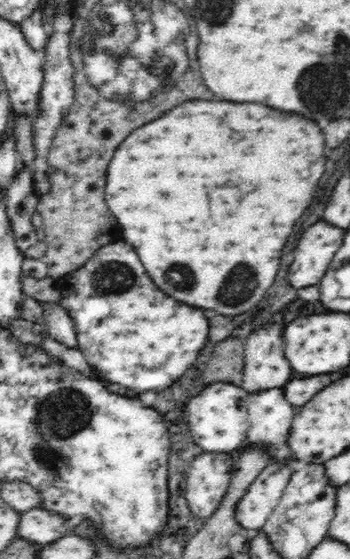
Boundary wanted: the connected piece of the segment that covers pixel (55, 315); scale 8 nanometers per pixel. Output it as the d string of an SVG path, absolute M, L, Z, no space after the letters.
M55 303L43 304L42 306L42 318L49 335L66 347L79 347L77 339L75 339L74 323L67 310Z

